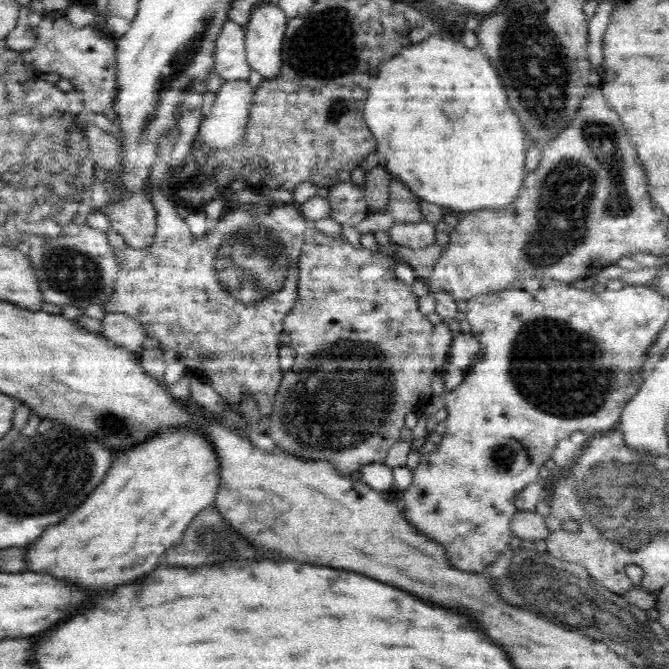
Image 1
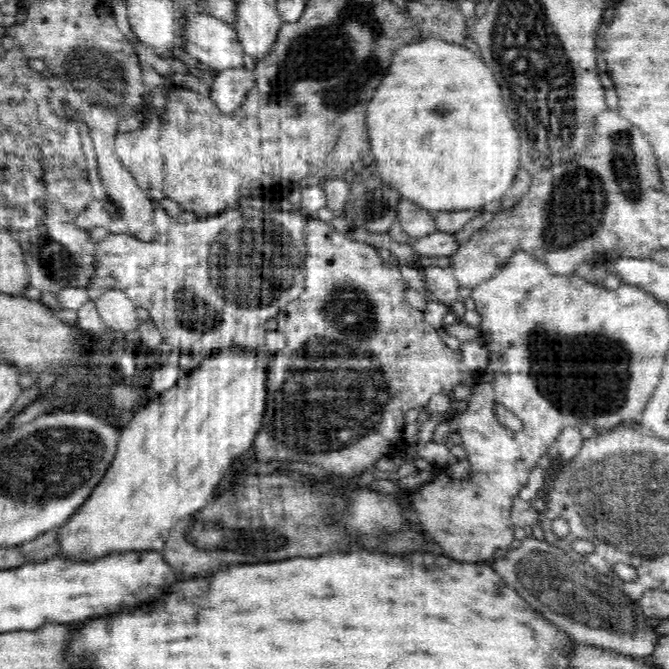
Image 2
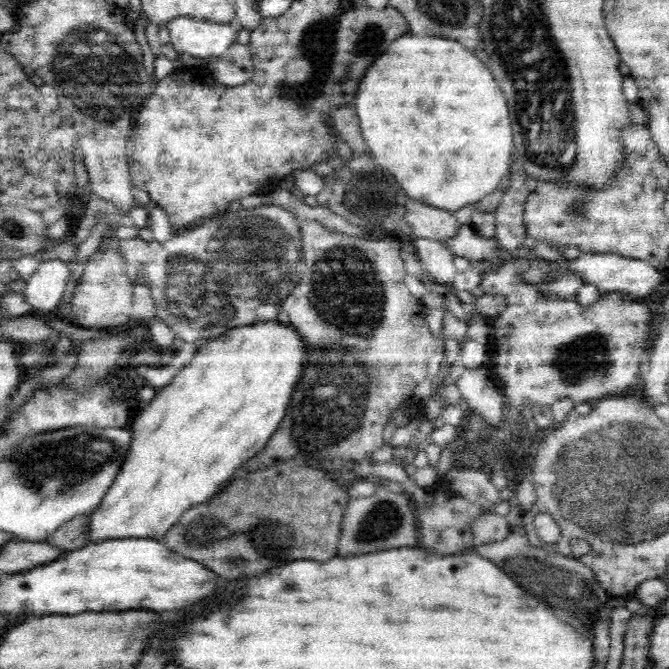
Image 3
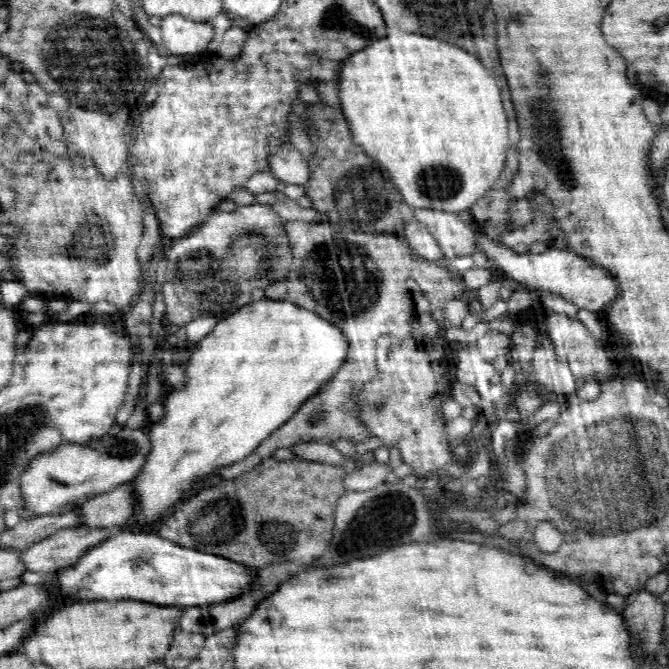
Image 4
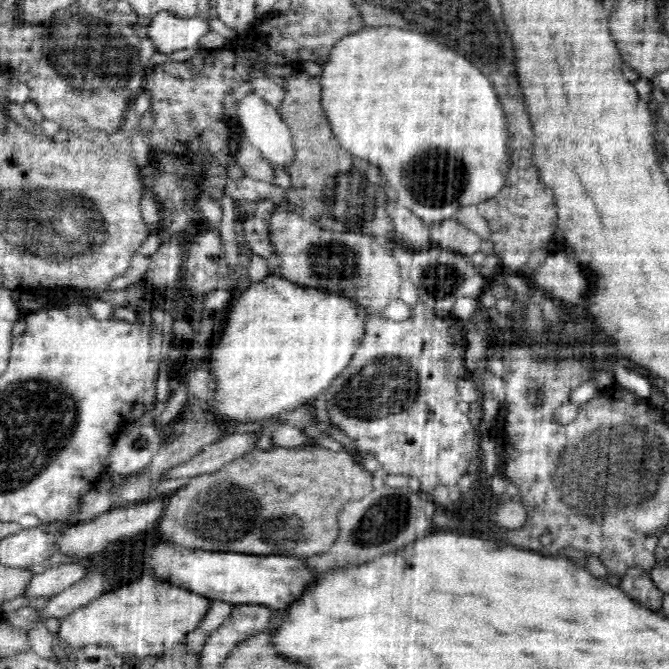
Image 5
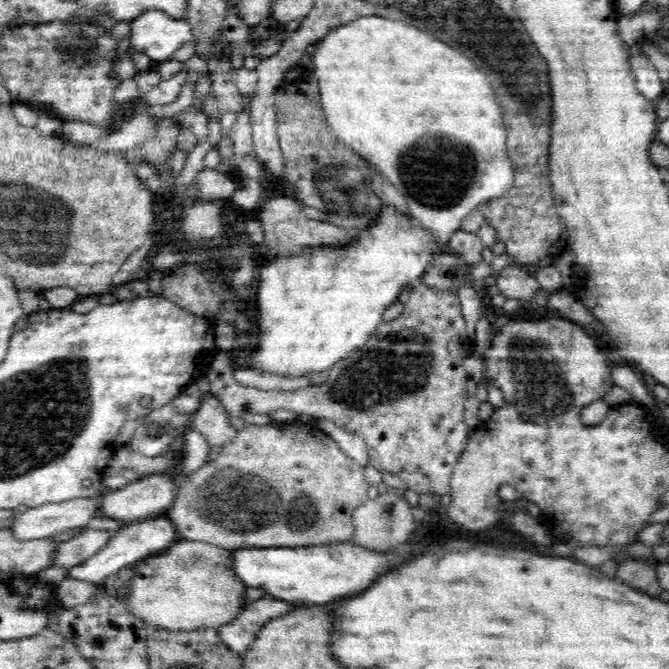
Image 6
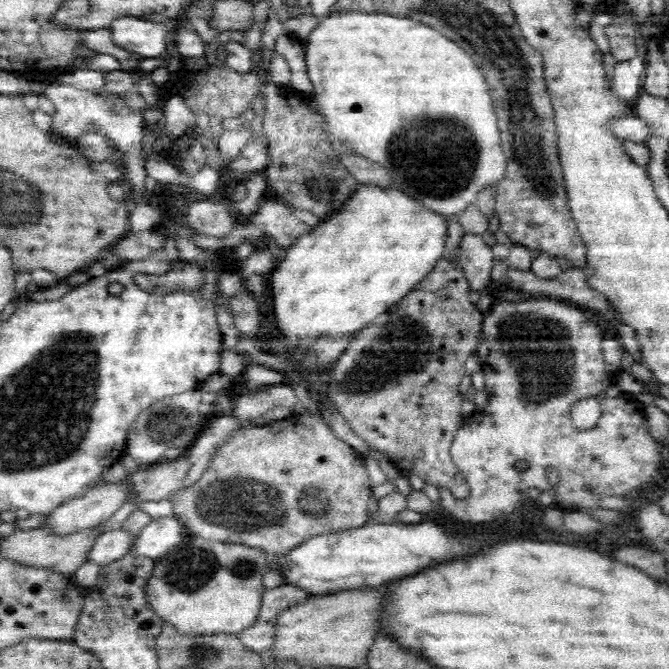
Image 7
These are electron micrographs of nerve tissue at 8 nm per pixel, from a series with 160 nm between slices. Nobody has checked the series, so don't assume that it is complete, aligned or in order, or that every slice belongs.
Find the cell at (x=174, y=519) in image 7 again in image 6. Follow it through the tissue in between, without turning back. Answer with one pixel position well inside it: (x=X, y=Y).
(x=142, y=539)

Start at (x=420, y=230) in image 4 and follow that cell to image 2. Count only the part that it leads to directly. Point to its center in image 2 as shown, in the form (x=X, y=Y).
(x=439, y=281)

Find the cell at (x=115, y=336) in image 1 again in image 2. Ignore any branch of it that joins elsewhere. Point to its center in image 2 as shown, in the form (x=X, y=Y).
(x=115, y=308)

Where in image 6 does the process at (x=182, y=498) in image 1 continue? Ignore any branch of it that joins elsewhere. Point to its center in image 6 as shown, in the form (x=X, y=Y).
(x=313, y=310)

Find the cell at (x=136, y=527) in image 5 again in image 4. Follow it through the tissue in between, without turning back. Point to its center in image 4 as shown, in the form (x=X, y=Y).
(x=64, y=548)

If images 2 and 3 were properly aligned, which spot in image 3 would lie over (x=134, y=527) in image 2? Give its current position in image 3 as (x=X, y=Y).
(x=138, y=528)

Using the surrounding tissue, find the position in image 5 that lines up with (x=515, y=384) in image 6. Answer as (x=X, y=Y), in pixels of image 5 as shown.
(x=513, y=379)

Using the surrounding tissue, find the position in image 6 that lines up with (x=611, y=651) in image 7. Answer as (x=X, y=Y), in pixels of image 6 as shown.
(x=609, y=658)

